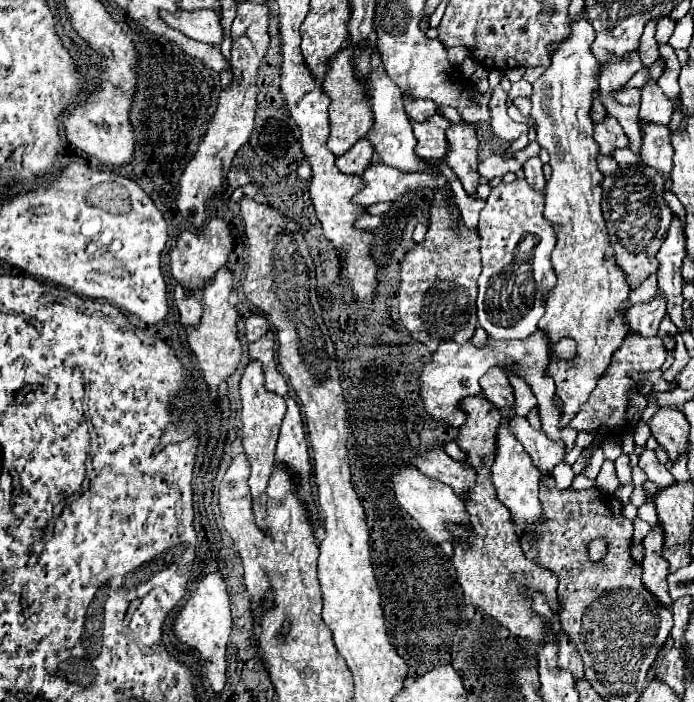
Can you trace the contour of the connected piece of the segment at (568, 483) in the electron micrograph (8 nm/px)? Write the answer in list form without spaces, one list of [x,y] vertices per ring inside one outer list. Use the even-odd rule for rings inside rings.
[[[562,462],[554,467],[553,476],[556,480],[557,488],[564,490],[572,486],[575,474],[570,465]]]

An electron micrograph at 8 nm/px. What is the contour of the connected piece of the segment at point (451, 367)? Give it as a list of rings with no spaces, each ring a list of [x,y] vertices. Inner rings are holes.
[[[538,330],[536,334],[530,334],[524,340],[494,340],[488,338],[486,344],[482,346],[474,346],[472,342],[442,342],[438,346],[438,350],[434,352],[432,360],[424,366],[422,376],[420,376],[420,396],[424,400],[426,412],[436,418],[442,420],[450,426],[462,426],[464,418],[468,414],[464,414],[464,410],[460,410],[460,402],[466,396],[476,396],[482,394],[480,390],[480,376],[488,372],[488,368],[492,366],[506,366],[510,372],[514,372],[518,378],[522,378],[532,392],[538,398],[538,408],[540,408],[540,420],[542,420],[542,430],[550,440],[558,440],[564,442],[564,450],[572,450],[576,446],[576,436],[578,432],[572,430],[570,426],[560,428],[560,412],[558,408],[552,404],[552,396],[554,396],[554,382],[552,378],[544,376],[544,366],[548,364],[548,338],[544,338],[544,330]]]

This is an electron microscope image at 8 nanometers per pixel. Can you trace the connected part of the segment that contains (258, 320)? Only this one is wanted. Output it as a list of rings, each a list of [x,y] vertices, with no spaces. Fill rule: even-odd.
[[[252,314],[246,322],[246,338],[248,342],[256,342],[258,338],[262,338],[266,332],[268,332],[270,324],[268,320],[264,318],[264,314]]]

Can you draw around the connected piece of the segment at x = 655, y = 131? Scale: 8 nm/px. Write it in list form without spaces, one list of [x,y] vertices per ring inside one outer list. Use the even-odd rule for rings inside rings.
[[[648,124],[642,128],[642,150],[640,156],[642,160],[660,170],[664,174],[664,180],[668,180],[668,174],[672,172],[672,142],[670,142],[672,132],[668,126],[656,126]]]

